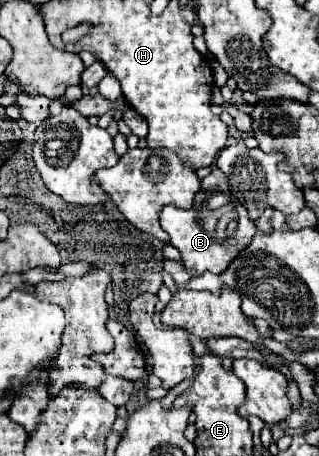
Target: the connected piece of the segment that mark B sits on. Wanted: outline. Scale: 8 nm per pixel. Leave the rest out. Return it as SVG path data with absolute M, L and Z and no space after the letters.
M240 204L240 218L236 218L234 212L216 214L216 210L210 210L208 214L204 214L202 210L194 210L194 208L182 210L176 206L164 206L160 212L160 226L170 234L170 244L180 250L182 262L192 276L200 276L204 272L220 274L238 256L238 252L248 246L248 242L256 232L272 230L270 226L272 212L274 212L272 208L266 208L264 216L260 216L258 220L250 220L242 204Z

